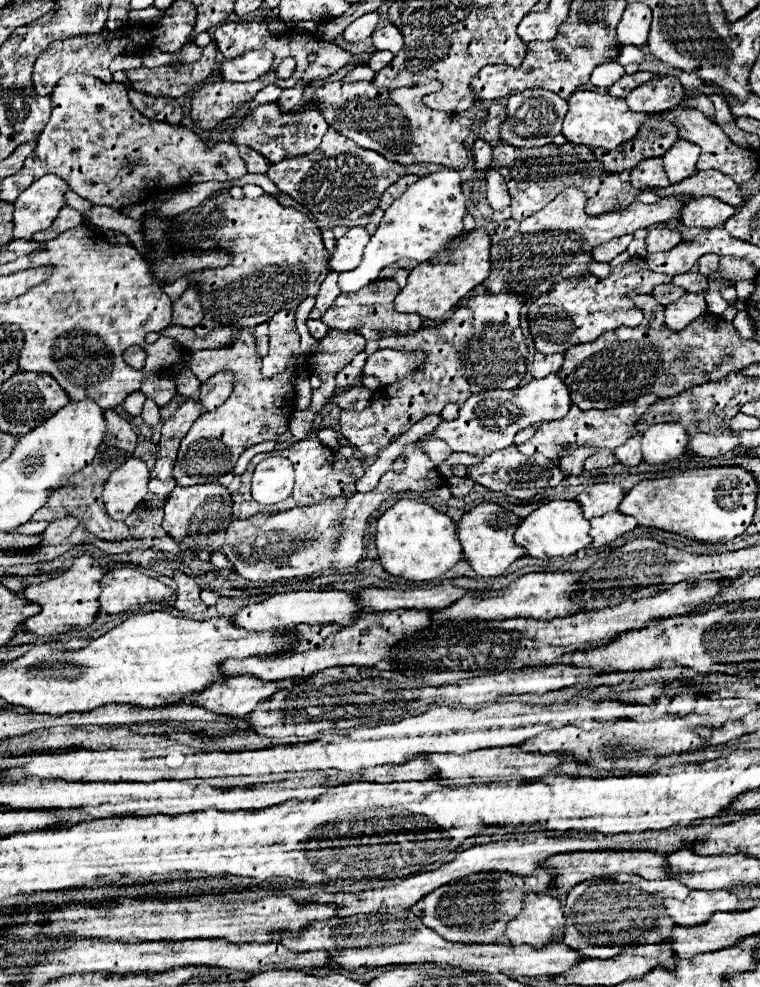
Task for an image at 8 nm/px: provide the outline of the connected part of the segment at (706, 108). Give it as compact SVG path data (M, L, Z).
M697 96L697 98L685 100L683 104L685 104L685 106L689 106L689 108L697 108L697 110L705 112L709 118L711 118L711 116L713 116L713 112L715 112L713 102L711 102L711 98L709 98L709 96Z

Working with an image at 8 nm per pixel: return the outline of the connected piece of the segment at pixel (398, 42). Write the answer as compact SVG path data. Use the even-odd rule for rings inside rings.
M387 24L383 28L377 28L371 34L371 40L373 40L375 50L389 50L389 52L397 54L403 48L403 34L393 24Z

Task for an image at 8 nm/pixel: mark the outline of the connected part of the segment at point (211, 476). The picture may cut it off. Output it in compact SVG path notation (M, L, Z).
M239 330L229 346L195 352L189 368L199 380L209 380L215 372L231 368L235 374L235 388L225 404L201 414L189 434L181 440L173 468L173 478L179 486L207 484L229 474L245 448L263 440L277 440L287 430L289 416L295 410L295 368L269 380L263 378L261 358L255 354L255 338L251 330Z

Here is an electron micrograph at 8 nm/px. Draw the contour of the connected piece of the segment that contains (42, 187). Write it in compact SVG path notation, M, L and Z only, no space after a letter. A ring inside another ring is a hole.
M47 174L33 182L15 202L15 238L31 240L39 230L45 230L59 216L59 210L67 204L65 192L69 190L67 182L55 174Z

